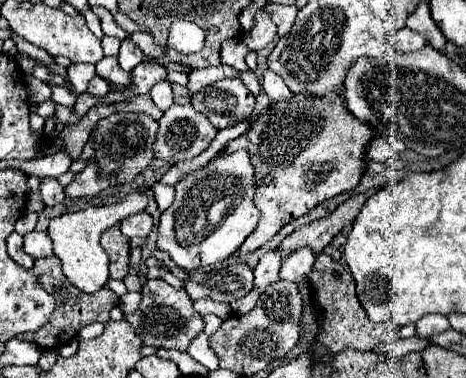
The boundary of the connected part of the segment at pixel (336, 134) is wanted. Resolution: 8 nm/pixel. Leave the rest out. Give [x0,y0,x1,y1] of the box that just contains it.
[224,93,376,257]

